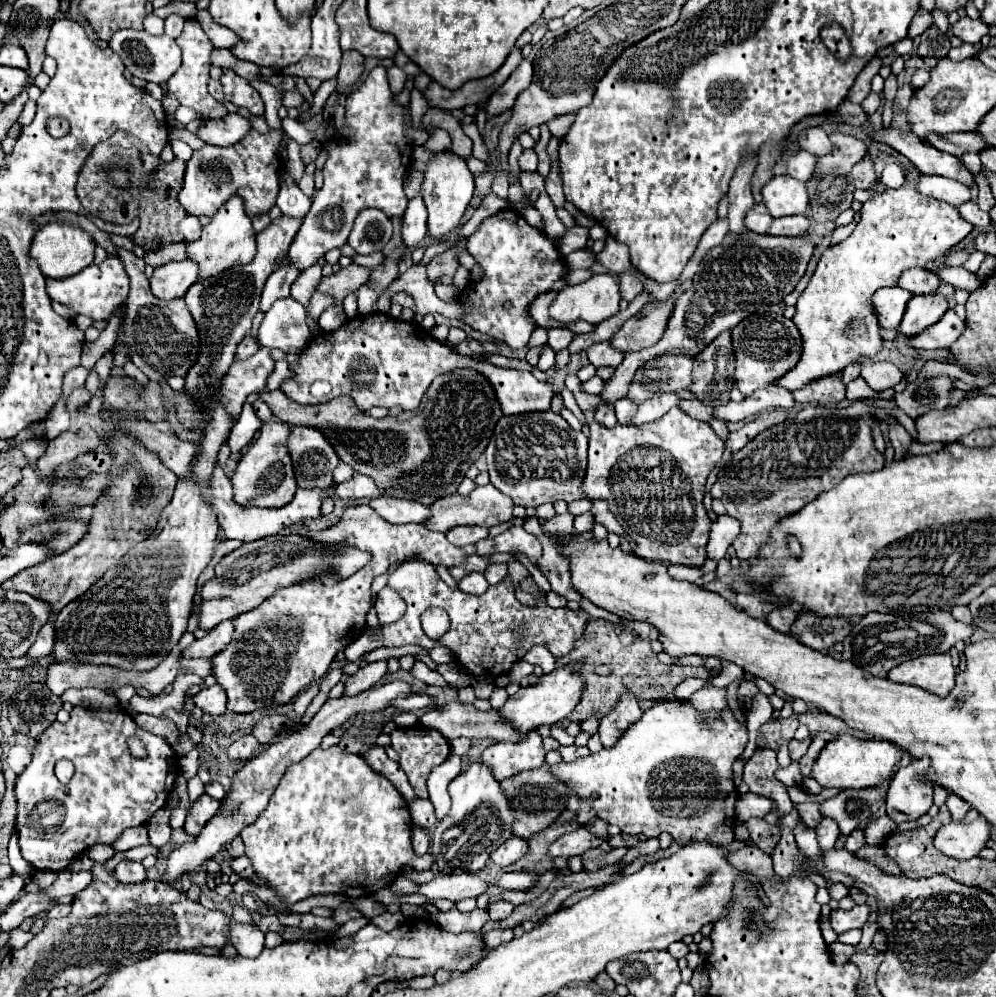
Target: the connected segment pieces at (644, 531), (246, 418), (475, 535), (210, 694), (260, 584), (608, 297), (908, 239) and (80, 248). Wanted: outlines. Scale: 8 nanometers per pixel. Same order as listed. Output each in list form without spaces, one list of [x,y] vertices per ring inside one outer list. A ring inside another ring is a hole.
[[[670,408],[662,418],[640,426],[620,426],[608,430],[598,422],[590,422],[588,468],[580,490],[588,498],[604,498],[616,514],[626,534],[638,544],[638,556],[646,560],[664,560],[670,564],[702,566],[706,560],[706,544],[712,522],[702,506],[704,486],[710,472],[722,464],[724,442],[714,430],[700,420],[690,418],[682,408]]]
[[[246,404],[244,410],[242,410],[242,414],[240,414],[240,418],[234,424],[234,430],[230,432],[230,438],[228,438],[230,452],[242,452],[252,442],[256,430],[260,426],[262,426],[262,422],[256,418],[252,406]]]
[[[458,526],[450,532],[446,532],[446,538],[454,544],[454,546],[468,546],[468,544],[476,544],[480,540],[488,538],[488,530],[486,528],[478,528],[478,526]]]
[[[214,684],[210,688],[202,688],[196,696],[194,702],[198,708],[202,708],[204,712],[218,716],[226,712],[226,692],[222,690],[220,684]]]
[[[302,534],[270,536],[260,538],[250,544],[242,544],[238,550],[230,552],[216,564],[216,578],[206,582],[202,588],[200,604],[200,628],[214,628],[224,620],[234,620],[242,612],[254,610],[266,598],[270,598],[282,586],[294,586],[316,580],[316,576],[330,574],[336,580],[352,576],[356,570],[370,562],[370,554],[348,544],[320,546]]]
[[[594,274],[578,286],[566,286],[550,304],[550,318],[562,326],[586,320],[600,324],[602,320],[618,314],[620,292],[610,274]]]
[[[920,170],[906,172],[902,188],[876,192],[870,188],[872,198],[862,204],[860,222],[854,232],[840,244],[830,246],[820,256],[820,262],[796,302],[794,324],[802,334],[802,358],[794,370],[784,374],[778,384],[796,390],[816,382],[816,378],[844,372],[848,364],[874,358],[882,350],[880,324],[872,306],[872,296],[882,286],[896,286],[904,270],[924,268],[964,240],[974,226],[966,222],[960,212],[946,202],[928,198],[916,190]]]
[[[46,224],[42,226],[30,246],[30,258],[36,260],[40,272],[44,274],[44,278],[54,278],[54,280],[64,280],[70,278],[74,274],[78,274],[80,270],[84,270],[86,266],[92,264],[94,260],[94,240],[90,238],[90,234],[86,234],[84,230],[76,228],[76,226],[62,226],[62,224]]]

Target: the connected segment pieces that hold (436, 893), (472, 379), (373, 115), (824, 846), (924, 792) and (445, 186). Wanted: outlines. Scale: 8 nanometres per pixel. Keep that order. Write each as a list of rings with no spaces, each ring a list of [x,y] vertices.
[[[458,874],[458,876],[434,876],[430,882],[418,886],[418,894],[426,896],[428,900],[436,898],[448,898],[448,900],[462,900],[462,898],[476,898],[486,890],[484,882],[470,874]]]
[[[458,368],[448,374],[438,376],[428,390],[428,406],[418,408],[414,412],[402,412],[398,416],[384,416],[384,418],[368,418],[360,414],[354,400],[344,394],[340,398],[334,398],[326,404],[318,406],[306,406],[298,404],[292,398],[288,398],[280,388],[278,390],[262,390],[258,392],[258,398],[266,402],[274,416],[278,416],[282,422],[290,422],[292,426],[314,426],[320,428],[330,442],[334,442],[334,448],[338,450],[338,456],[342,462],[350,464],[356,472],[366,474],[374,478],[386,492],[386,496],[392,498],[406,498],[416,500],[426,506],[436,502],[442,496],[454,494],[460,482],[466,476],[466,470],[478,460],[478,456],[486,450],[488,440],[502,418],[500,402],[494,394],[494,388],[486,380],[484,374],[470,368]]]
[[[384,66],[372,68],[366,82],[354,94],[346,96],[344,130],[336,132],[336,136],[322,146],[326,150],[326,164],[322,168],[324,186],[312,198],[312,208],[302,220],[288,252],[288,260],[296,266],[308,268],[328,250],[346,244],[362,208],[378,208],[388,218],[400,218],[404,214],[408,204],[404,176],[408,172],[406,164],[412,144],[406,126],[408,108],[396,104],[392,96]]]
[[[822,818],[822,822],[816,828],[816,834],[818,834],[820,850],[830,852],[838,838],[838,826],[834,826],[834,820],[830,820],[830,818]]]
[[[914,758],[908,766],[900,768],[890,780],[886,808],[894,822],[918,820],[932,806],[932,782],[924,780],[930,768],[930,758]]]
[[[438,154],[430,160],[430,166],[424,174],[422,192],[428,208],[428,234],[436,240],[444,240],[452,230],[460,226],[464,210],[468,208],[468,202],[474,194],[474,176],[462,158]]]

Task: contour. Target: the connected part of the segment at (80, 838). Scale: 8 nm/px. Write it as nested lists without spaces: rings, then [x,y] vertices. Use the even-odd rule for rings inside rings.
[[[74,706],[70,720],[66,724],[52,722],[32,752],[32,762],[16,780],[16,800],[18,800],[18,830],[20,830],[20,852],[26,862],[36,870],[62,872],[68,864],[80,856],[92,844],[114,844],[126,828],[146,824],[168,800],[174,780],[178,776],[178,756],[172,752],[170,744],[142,730],[128,712],[122,710],[88,710]],[[128,738],[140,738],[146,748],[146,758],[132,756],[128,748]],[[58,760],[70,760],[76,772],[68,784],[62,784],[54,774],[54,764]]]

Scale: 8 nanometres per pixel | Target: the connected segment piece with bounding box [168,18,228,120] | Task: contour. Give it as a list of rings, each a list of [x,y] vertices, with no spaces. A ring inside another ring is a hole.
[[[188,18],[186,24],[184,24],[184,30],[182,34],[176,38],[176,44],[180,46],[182,50],[182,66],[176,70],[176,74],[168,80],[168,92],[172,92],[178,102],[182,106],[190,106],[194,108],[196,112],[200,112],[202,116],[208,116],[208,118],[214,118],[214,120],[220,120],[228,114],[228,110],[210,96],[208,92],[208,82],[210,82],[210,68],[212,68],[212,62],[210,62],[210,54],[212,54],[212,42],[210,38],[204,34],[202,26],[198,24],[196,18]]]

